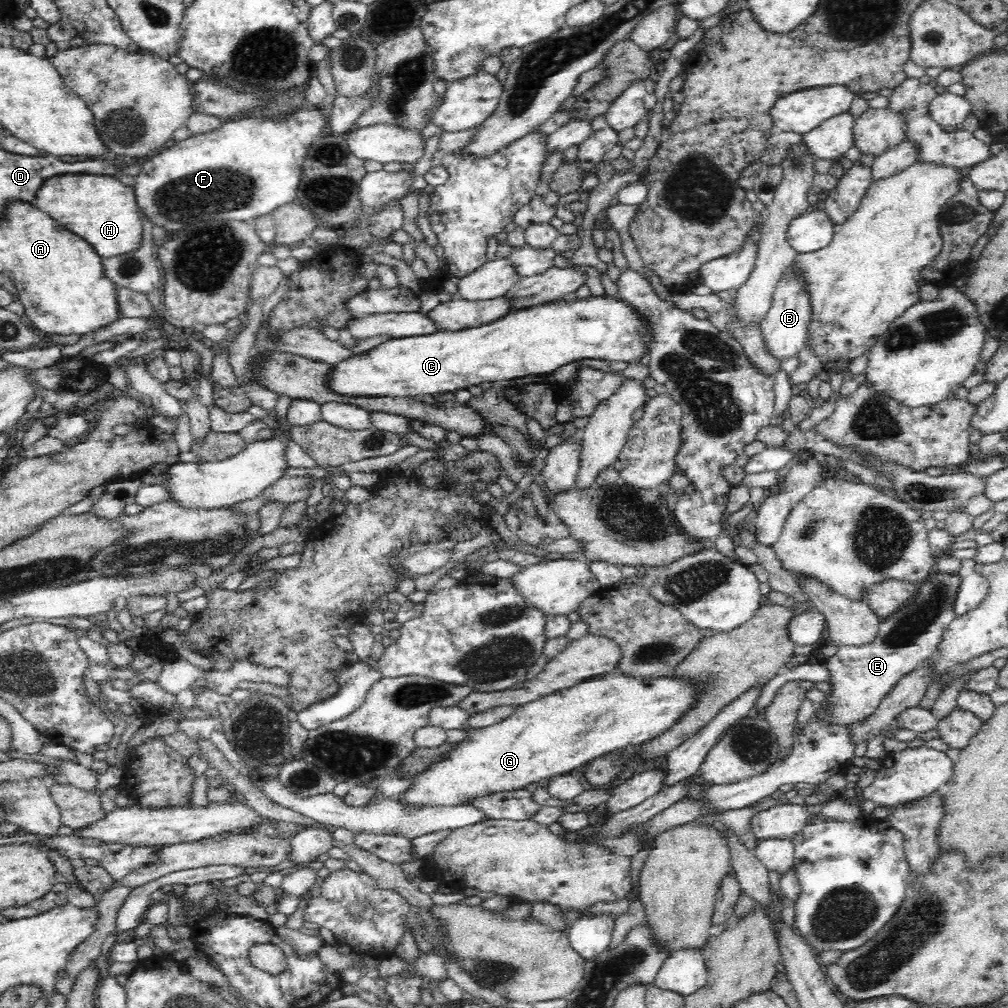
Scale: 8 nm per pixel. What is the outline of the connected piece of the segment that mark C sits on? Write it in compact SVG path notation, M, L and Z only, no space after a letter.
M606 293L598 295L592 294L587 298L572 297L571 299L556 299L555 301L540 303L536 306L529 306L523 309L516 308L510 314L505 314L502 318L496 319L494 322L484 323L480 326L468 327L464 330L443 330L438 334L428 335L408 335L402 338L391 338L384 344L372 349L369 352L358 355L352 360L346 360L338 366L334 366L334 376L330 380L330 385L340 391L340 393L348 394L364 394L364 395L416 395L438 394L444 392L452 392L460 390L460 388L470 388L470 386L478 386L482 382L500 382L506 383L514 378L522 378L523 376L550 375L560 366L570 364L584 358L592 358L592 360L602 360L602 362L611 362L615 365L618 362L626 362L626 364L638 363L644 356L651 354L652 338L654 338L654 329L652 323L648 321L648 317L644 313L640 313L638 307L632 303L626 302L624 299L614 298L614 296L606 295Z

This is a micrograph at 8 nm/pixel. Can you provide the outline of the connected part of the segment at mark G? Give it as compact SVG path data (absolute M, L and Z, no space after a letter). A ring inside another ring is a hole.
M620 667L615 668L568 689L515 706L502 722L484 730L468 730L468 737L460 742L460 746L454 752L448 752L446 760L418 774L414 778L414 788L400 798L418 803L464 803L470 795L520 788L544 778L577 771L579 766L604 753L626 746L642 745L672 730L715 688L712 680L714 677L710 675L696 679L676 673L640 677L624 673Z

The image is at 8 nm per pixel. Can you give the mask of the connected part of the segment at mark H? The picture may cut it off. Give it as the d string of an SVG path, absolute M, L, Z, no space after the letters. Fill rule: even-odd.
M72 174L64 178L52 178L52 182L48 182L48 186L44 184L44 190L40 190L34 206L89 242L103 259L130 254L142 246L143 224L136 194L132 186L122 184L114 176Z

